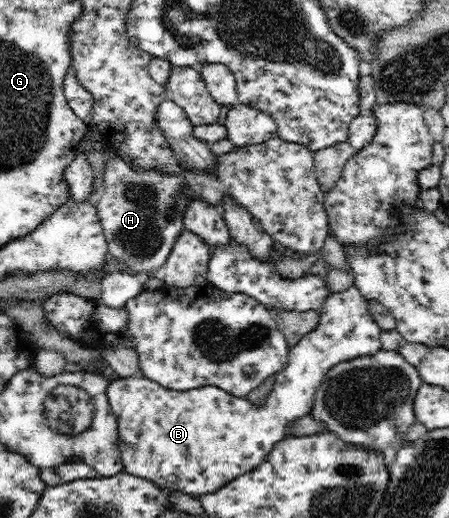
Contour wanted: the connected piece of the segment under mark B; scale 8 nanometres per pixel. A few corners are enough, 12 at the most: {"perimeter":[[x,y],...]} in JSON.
{"perimeter":[[353,285],[265,404],[111,381],[127,473],[199,497],[253,472],[335,365],[381,350]]}

